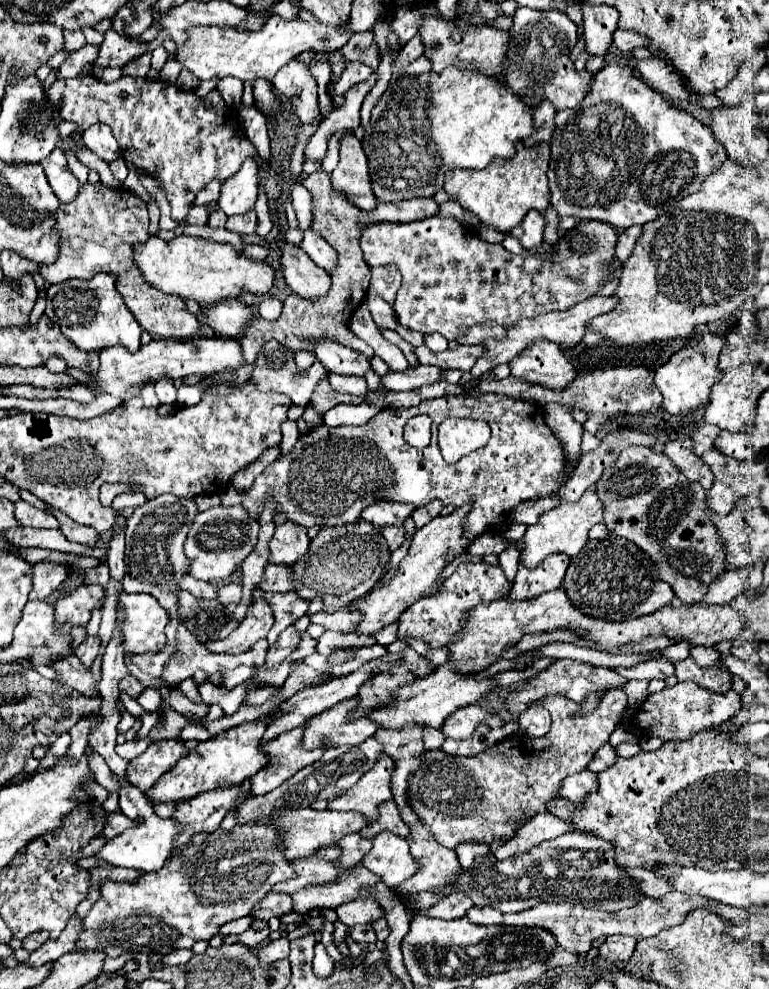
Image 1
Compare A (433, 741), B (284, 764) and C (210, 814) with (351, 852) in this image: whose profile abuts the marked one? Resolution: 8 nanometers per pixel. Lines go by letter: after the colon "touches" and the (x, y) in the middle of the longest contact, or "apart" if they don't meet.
A: apart
B: apart
C: apart

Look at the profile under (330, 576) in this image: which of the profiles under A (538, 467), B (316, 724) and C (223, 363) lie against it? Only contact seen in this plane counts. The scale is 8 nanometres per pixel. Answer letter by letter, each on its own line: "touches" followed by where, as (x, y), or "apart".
A: touches (342, 525)
B: apart
C: apart

